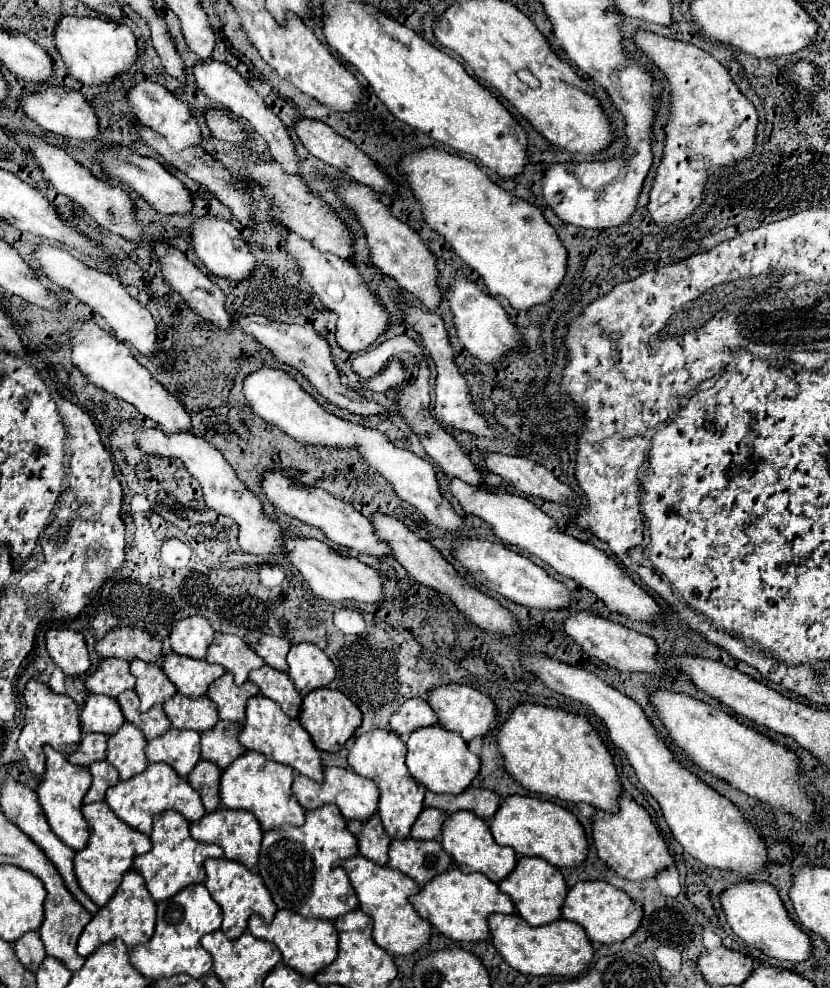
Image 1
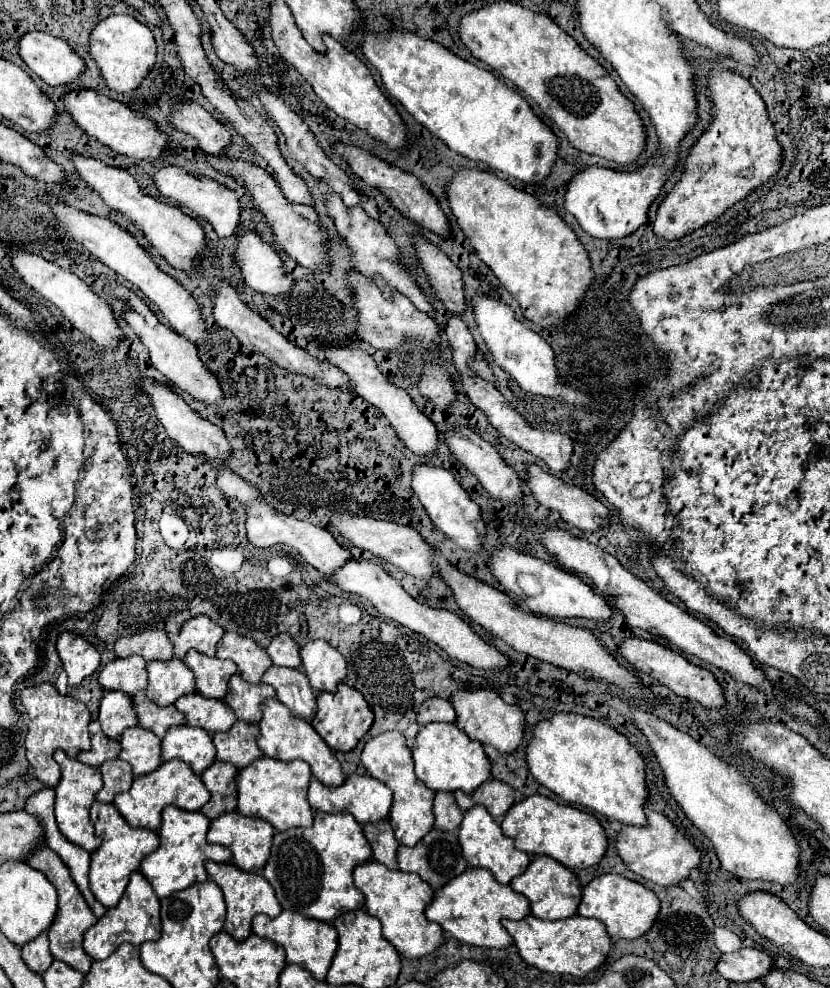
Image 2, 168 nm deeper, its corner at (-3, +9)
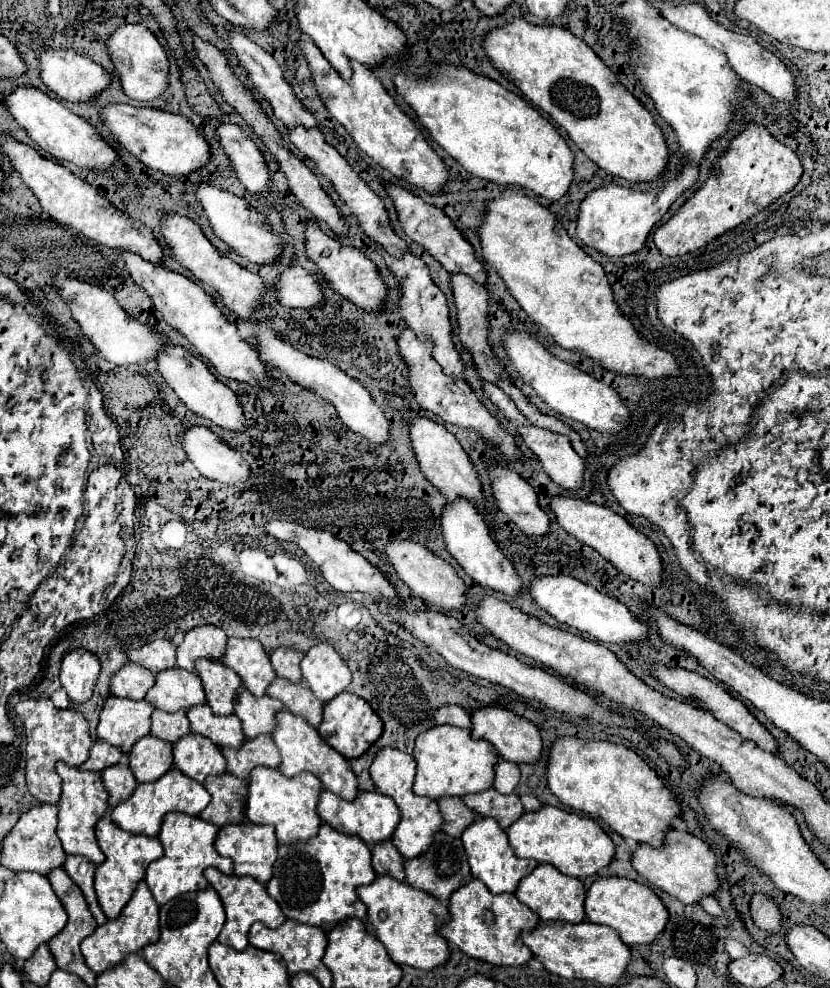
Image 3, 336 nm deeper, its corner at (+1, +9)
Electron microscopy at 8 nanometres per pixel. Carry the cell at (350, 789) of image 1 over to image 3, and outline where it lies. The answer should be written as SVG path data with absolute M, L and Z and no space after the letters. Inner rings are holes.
M323 790L321 798L319 798L319 804L317 804L317 814L331 828L335 828L335 830L339 830L343 834L359 836L367 846L391 840L391 836L393 836L393 832L395 832L395 828L397 828L397 824L401 820L401 812L395 806L395 802L389 796L383 796L379 792L361 792L357 796L357 800L347 802L343 798L331 794L329 790Z

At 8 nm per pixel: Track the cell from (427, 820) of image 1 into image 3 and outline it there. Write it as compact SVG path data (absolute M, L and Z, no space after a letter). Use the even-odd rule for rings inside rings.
M441 798L439 808L445 818L443 832L449 836L461 838L463 830L475 820L475 812L471 812L471 808L467 808L461 798Z

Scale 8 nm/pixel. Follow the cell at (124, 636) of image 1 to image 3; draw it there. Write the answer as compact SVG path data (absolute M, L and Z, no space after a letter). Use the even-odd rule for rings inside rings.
M153 640L143 648L129 652L129 660L149 668L155 674L175 668L175 644L171 640Z

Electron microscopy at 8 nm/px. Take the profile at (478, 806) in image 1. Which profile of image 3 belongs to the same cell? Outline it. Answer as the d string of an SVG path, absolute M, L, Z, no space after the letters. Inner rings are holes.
M495 788L463 796L463 802L481 818L495 818L503 830L521 818L523 804L517 794L499 794Z

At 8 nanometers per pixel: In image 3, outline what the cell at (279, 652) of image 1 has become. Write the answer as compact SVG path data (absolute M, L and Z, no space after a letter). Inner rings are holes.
M277 648L271 654L271 664L273 664L273 670L277 672L277 676L293 680L297 684L297 682L301 682L301 668L299 668L301 658L303 658L303 652L299 652L299 650Z

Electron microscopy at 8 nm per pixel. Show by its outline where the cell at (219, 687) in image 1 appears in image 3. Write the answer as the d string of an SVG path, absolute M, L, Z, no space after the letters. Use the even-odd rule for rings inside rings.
M241 688L235 702L235 716L243 722L243 732L251 740L259 734L275 732L275 712L285 710L283 702L271 696L253 696L247 688Z

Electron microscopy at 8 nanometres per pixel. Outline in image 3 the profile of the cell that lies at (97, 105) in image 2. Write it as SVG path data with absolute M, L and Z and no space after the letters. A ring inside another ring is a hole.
M111 104L103 108L101 116L113 136L151 170L161 170L169 176L189 176L209 164L209 142L185 116L155 108L135 108L129 104Z

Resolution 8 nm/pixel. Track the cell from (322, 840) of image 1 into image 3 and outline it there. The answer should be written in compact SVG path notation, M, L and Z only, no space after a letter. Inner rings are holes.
M321 824L319 832L307 842L279 846L273 878L267 882L267 892L277 900L285 918L331 930L331 926L347 918L367 918L367 908L357 896L357 888L375 880L371 866L371 850L357 836L335 832L329 824Z

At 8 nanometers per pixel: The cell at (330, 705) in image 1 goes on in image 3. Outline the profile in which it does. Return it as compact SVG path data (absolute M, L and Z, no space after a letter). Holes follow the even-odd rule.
M341 692L331 702L327 702L323 710L325 710L323 712L323 722L317 730L323 736L323 740L327 744L331 744L345 758L363 756L369 750L369 746L375 744L377 738L383 734L383 722L379 720L379 716L375 716L375 712L371 712L371 706L355 694Z

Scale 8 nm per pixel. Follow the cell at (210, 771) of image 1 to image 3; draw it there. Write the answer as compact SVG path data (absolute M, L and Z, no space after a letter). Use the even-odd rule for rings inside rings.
M233 774L209 776L205 788L211 794L209 806L201 812L201 818L223 828L227 824L241 824L247 818L243 816L247 804L247 780L239 780Z

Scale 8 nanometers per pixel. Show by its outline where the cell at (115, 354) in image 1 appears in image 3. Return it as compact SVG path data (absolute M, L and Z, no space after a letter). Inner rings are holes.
M193 426L185 432L183 448L195 468L209 480L233 486L247 482L251 476L247 460L205 426Z

